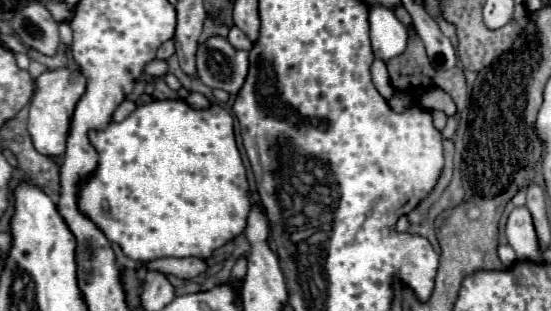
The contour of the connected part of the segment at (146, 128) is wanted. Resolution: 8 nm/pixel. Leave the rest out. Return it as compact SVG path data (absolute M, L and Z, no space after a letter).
M153 100L149 104L139 106L135 112L131 112L123 122L111 122L105 130L101 132L91 132L89 134L91 144L97 148L99 152L99 166L97 172L81 186L79 192L79 208L105 232L105 236L119 244L121 250L133 258L133 260L143 260L143 262L153 262L159 258L185 258L185 256L195 256L195 258L203 258L207 260L213 250L221 248L223 244L227 244L229 240L237 238L245 226L247 226L247 218L251 212L251 198L249 198L249 182L247 182L247 174L245 174L245 166L241 162L237 144L235 144L235 136L233 136L233 118L227 110L223 110L221 106L211 106L205 110L195 110L191 108L187 102L183 100Z

